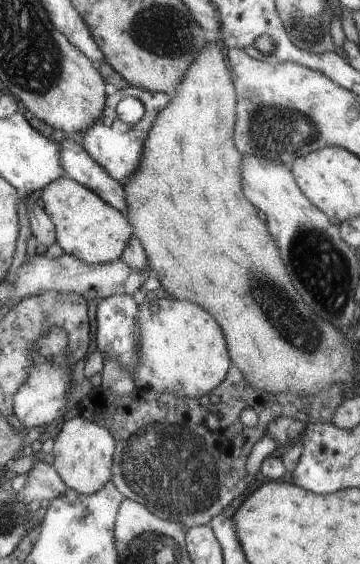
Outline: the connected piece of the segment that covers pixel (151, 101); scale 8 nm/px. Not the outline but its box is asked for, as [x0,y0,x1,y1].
[80,86,173,185]

